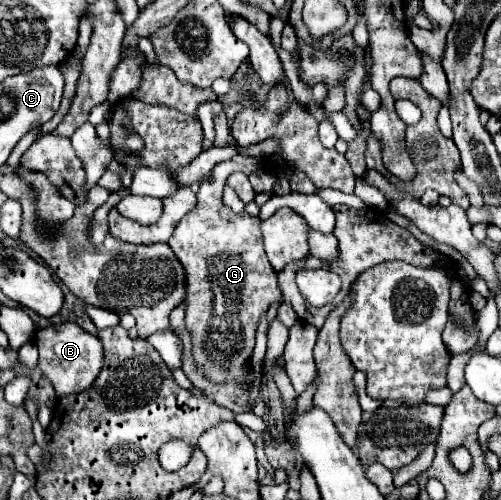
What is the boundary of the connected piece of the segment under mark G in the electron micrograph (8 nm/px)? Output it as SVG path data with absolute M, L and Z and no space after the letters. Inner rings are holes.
M234 156L234 160L217 163L212 168L212 180L206 184L200 184L198 188L198 204L194 210L190 210L184 220L176 226L176 232L168 240L168 246L180 260L186 272L186 328L192 336L192 356L196 362L196 368L202 376L206 376L214 384L224 384L228 380L244 382L246 376L246 364L250 364L254 344L256 344L256 330L258 322L264 316L264 312L272 304L282 302L282 292L278 288L276 272L270 266L264 246L262 246L262 232L260 232L260 218L254 218L246 212L236 214L228 206L222 204L222 188L226 179L232 172L243 172L247 176L258 171L258 160L246 158L246 156Z

